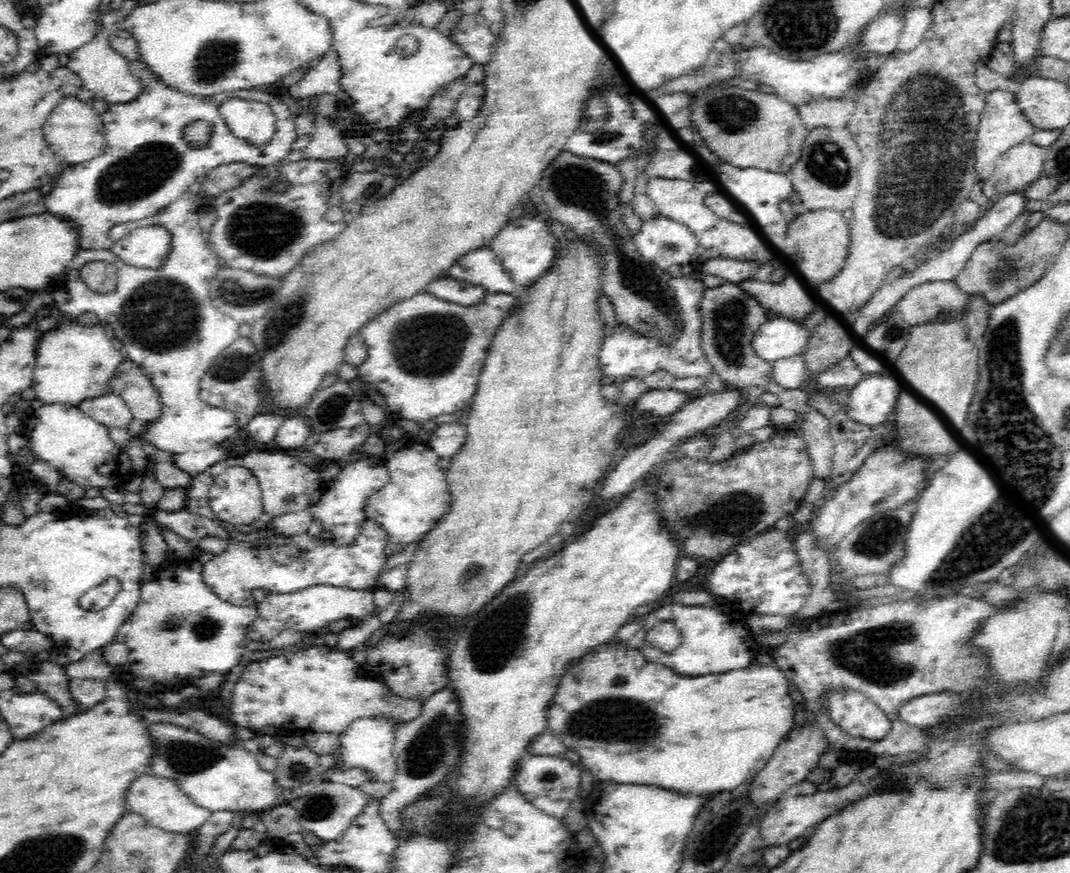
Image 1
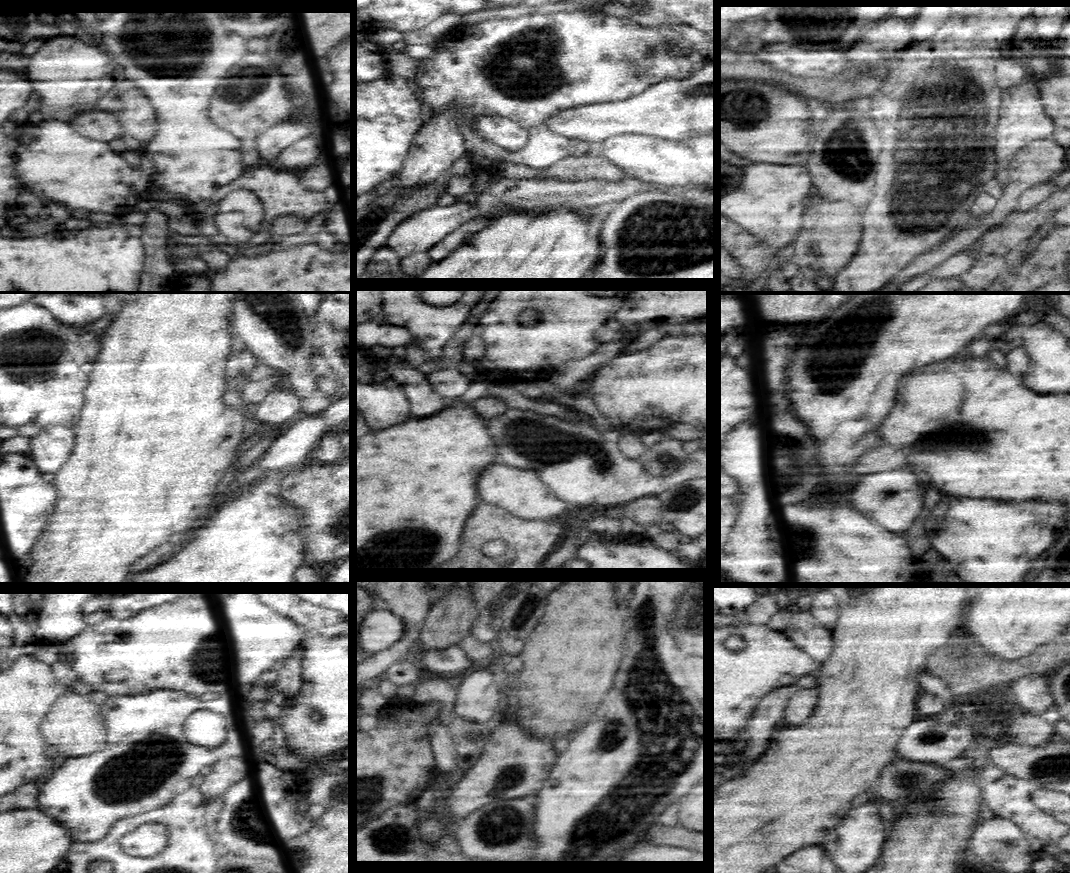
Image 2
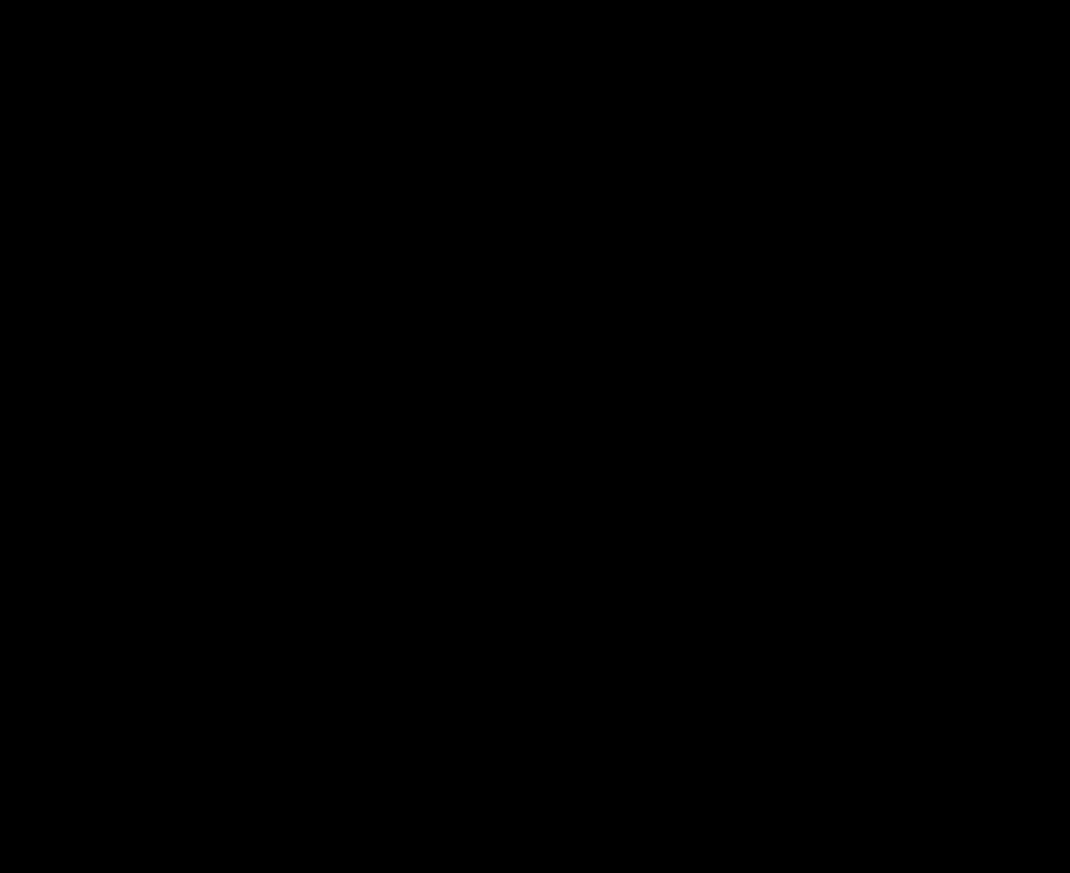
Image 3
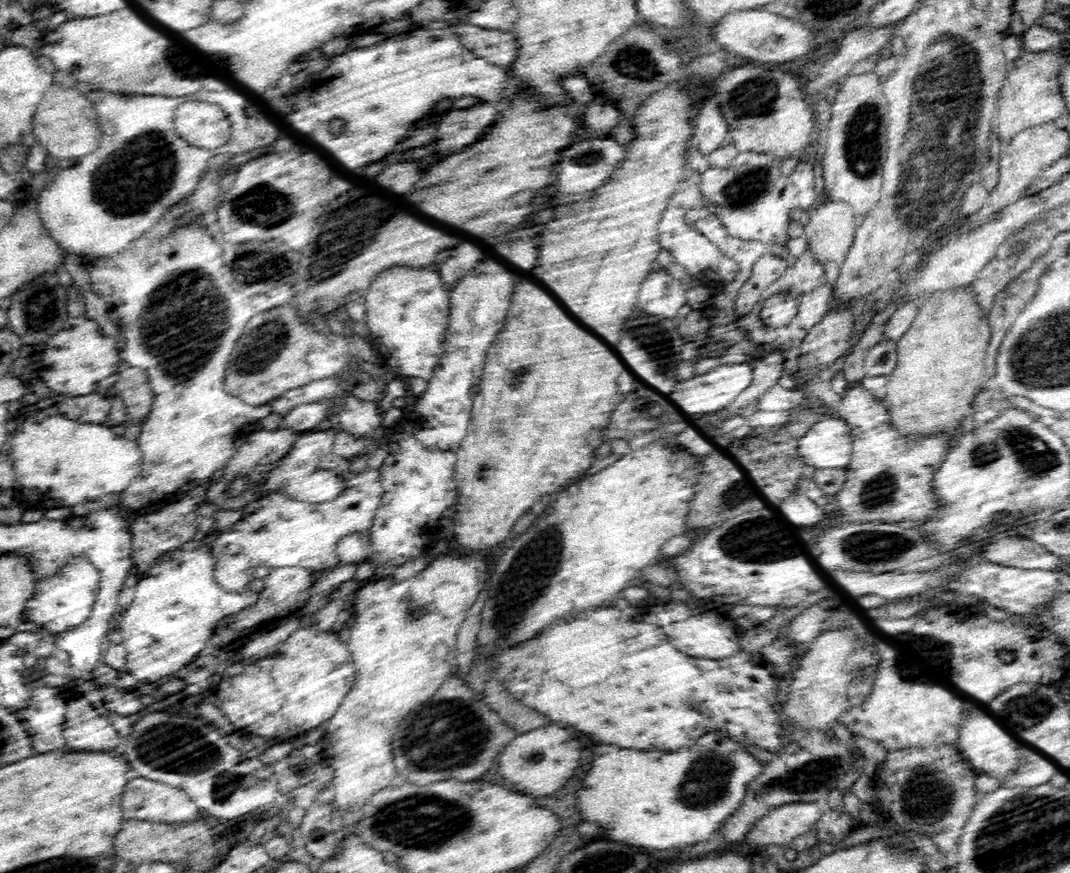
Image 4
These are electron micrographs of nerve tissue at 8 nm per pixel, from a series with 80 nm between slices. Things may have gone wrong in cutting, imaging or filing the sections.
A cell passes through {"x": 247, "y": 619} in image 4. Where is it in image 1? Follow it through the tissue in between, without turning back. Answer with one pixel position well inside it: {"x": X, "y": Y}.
{"x": 313, "y": 608}

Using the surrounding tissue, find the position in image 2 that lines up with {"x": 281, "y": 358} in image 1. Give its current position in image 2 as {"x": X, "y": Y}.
{"x": 291, "y": 78}

